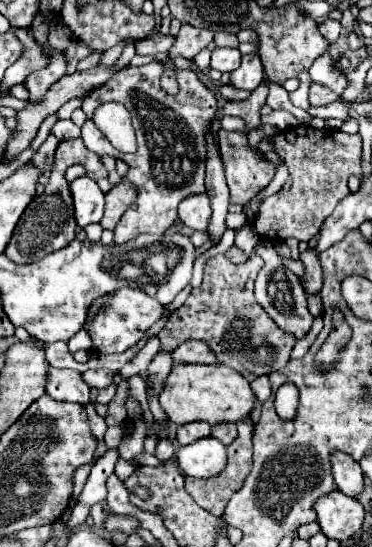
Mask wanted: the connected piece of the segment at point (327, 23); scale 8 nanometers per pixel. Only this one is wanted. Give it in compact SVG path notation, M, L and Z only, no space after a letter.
M325 18L321 24L319 24L319 30L325 34L325 38L329 38L329 42L335 42L339 32L341 32L341 24L337 20L331 20L331 18Z

